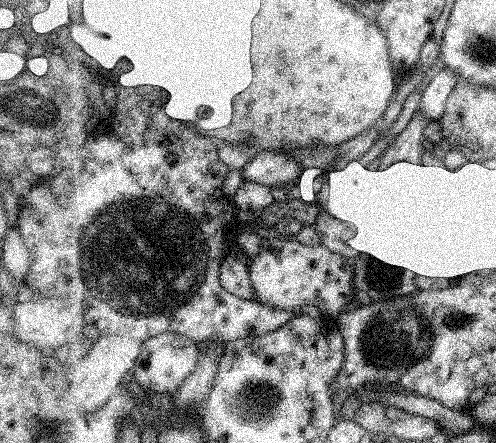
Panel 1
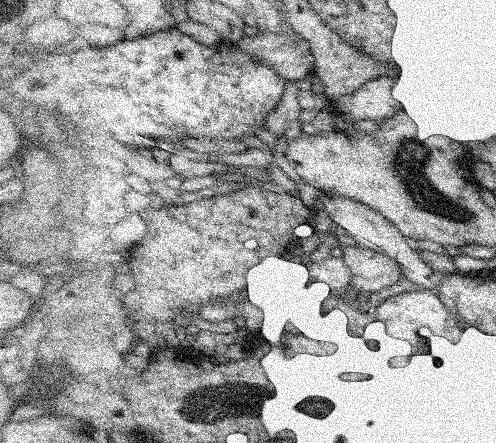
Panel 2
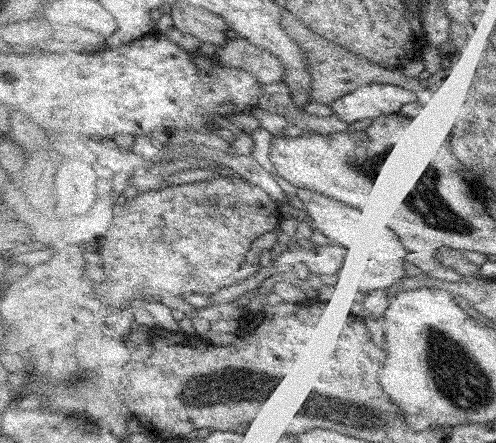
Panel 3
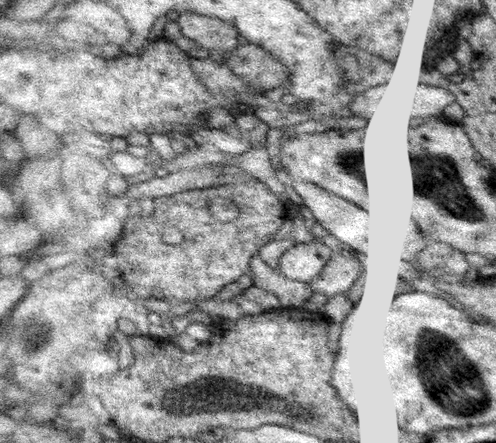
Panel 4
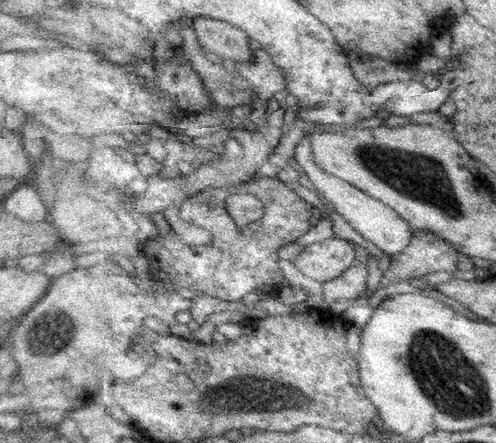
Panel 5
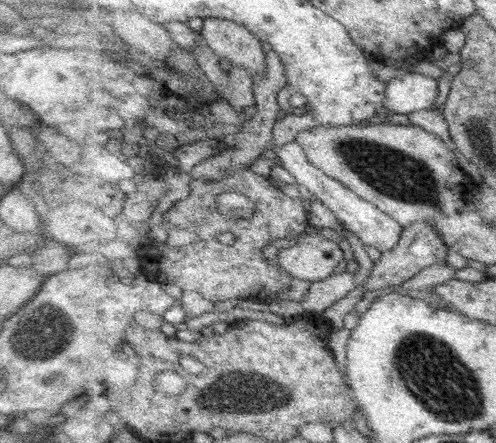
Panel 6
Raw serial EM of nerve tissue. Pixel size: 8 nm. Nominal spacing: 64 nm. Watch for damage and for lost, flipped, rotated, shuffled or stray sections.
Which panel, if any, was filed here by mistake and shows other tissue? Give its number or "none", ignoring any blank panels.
1

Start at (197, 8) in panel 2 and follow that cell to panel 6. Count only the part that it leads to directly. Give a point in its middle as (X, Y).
(232, 41)

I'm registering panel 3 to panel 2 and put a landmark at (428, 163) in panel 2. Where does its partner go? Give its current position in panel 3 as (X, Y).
(439, 182)

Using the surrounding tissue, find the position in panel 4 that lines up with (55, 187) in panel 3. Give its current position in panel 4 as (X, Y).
(60, 186)

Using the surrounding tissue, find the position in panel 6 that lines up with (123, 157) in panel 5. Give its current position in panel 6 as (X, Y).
(113, 157)

